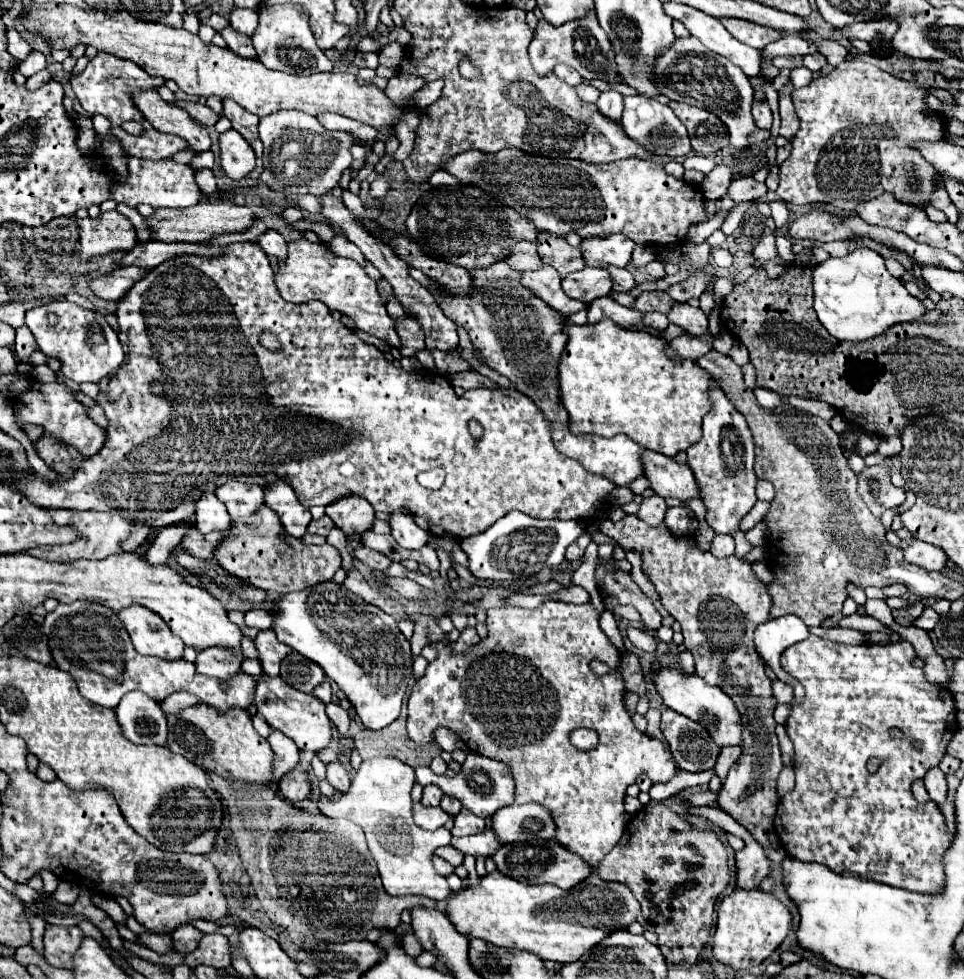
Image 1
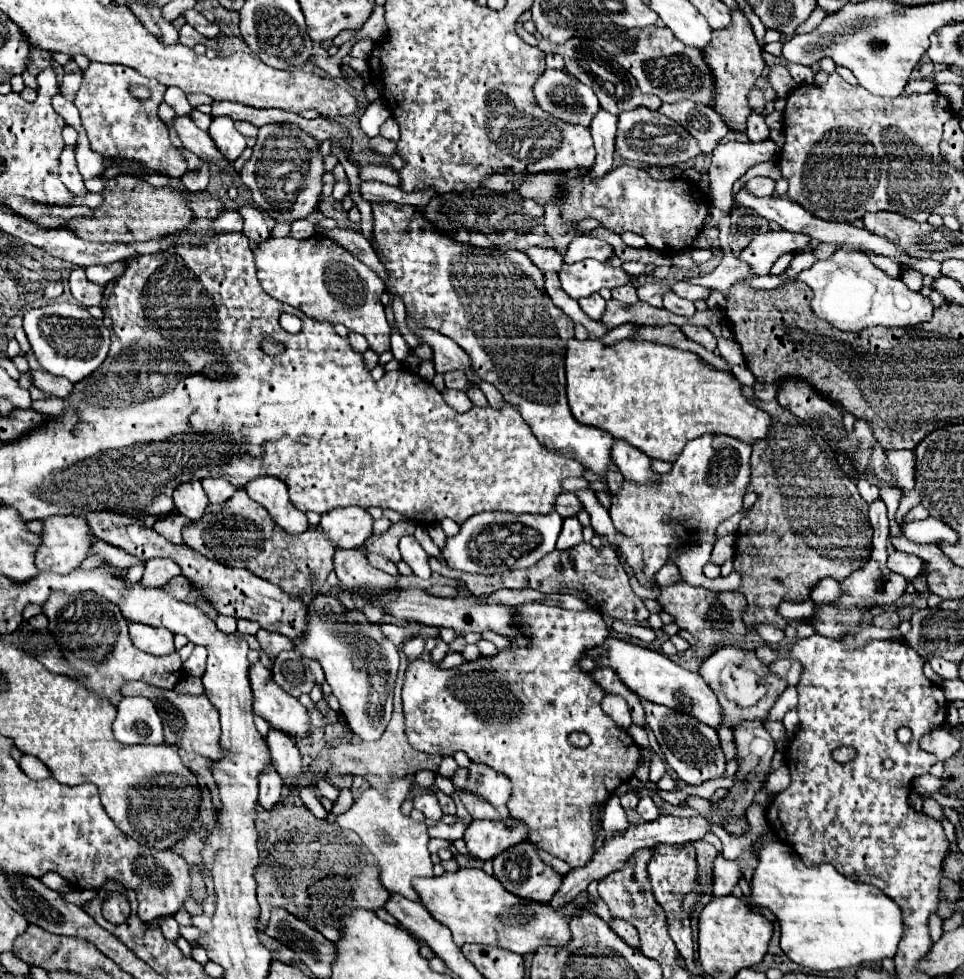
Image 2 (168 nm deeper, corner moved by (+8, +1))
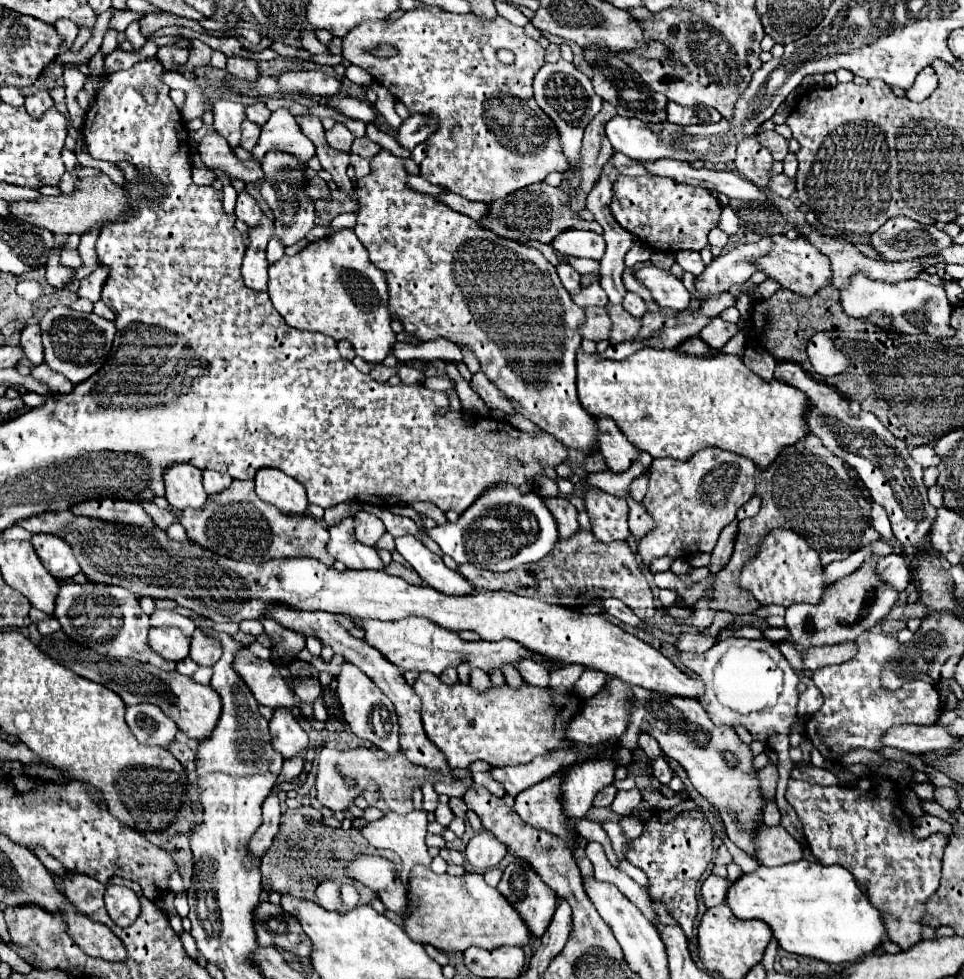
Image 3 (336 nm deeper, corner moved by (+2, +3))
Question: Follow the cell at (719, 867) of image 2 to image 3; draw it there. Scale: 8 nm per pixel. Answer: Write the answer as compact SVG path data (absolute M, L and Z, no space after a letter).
M711 874L701 886L701 896L703 896L705 906L713 908L713 906L723 904L725 902L725 894L727 894L727 886L729 886L727 878L719 878L719 876Z

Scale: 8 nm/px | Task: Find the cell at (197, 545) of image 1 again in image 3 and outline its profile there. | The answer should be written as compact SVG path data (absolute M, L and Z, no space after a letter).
M141 502L141 506L145 508L145 512L153 518L153 522L159 526L159 528L169 528L169 524L173 524L177 520L177 516L169 510L161 510L155 506L155 502Z

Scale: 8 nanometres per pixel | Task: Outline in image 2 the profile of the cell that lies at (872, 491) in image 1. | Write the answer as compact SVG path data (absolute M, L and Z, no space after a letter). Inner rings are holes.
M877 498L875 502L869 504L869 520L873 526L873 552L869 562L865 564L865 568L853 572L847 580L841 582L843 588L843 598L835 604L829 606L817 606L817 614L811 618L817 634L827 636L827 638L841 638L845 636L855 624L859 624L865 608L861 608L863 602L873 600L875 604L891 604L897 602L897 598L905 592L905 578L891 574L891 570L887 568L887 542L889 542L889 518L887 518L887 506L881 498ZM903 580L903 582L901 582Z

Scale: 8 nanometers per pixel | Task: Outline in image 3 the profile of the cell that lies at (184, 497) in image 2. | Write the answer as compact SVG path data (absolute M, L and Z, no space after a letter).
M187 462L169 464L163 472L165 480L165 498L169 500L171 508L185 510L185 508L199 508L207 500L207 492L203 490L201 470Z

